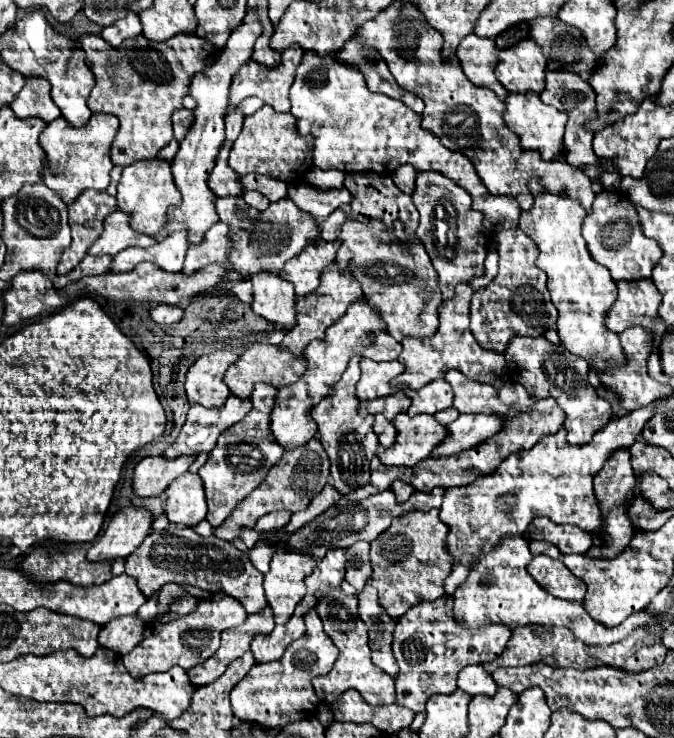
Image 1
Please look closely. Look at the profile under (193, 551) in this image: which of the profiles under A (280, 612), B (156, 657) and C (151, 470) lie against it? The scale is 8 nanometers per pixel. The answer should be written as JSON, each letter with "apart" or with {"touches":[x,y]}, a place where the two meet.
{"A":{"touches":[263,590]},"B":{"touches":[234,596]},"C":"apart"}

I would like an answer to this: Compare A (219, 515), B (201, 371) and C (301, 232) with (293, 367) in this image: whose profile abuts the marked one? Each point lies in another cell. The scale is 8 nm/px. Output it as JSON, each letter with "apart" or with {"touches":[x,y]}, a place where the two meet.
{"A":{"touches":[262,382]},"B":{"touches":[226,371]},"C":"apart"}

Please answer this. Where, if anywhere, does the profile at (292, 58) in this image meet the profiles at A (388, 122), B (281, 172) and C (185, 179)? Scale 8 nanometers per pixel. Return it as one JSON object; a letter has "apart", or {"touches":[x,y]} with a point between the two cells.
{"A":{"touches":[293,82]},"B":{"touches":[275,109]},"C":{"touches":[241,66]}}

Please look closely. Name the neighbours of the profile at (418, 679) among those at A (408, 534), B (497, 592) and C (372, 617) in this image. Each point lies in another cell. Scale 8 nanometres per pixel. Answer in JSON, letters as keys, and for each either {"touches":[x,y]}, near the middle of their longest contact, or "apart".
{"A":{"touches":[420,603]},"B":{"touches":[475,625]},"C":{"touches":[392,649]}}

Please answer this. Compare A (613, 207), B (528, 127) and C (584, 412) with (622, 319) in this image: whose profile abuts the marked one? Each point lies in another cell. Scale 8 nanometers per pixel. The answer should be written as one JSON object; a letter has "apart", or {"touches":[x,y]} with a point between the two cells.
{"A":{"touches":[633,279]},"B":"apart","C":"apart"}

